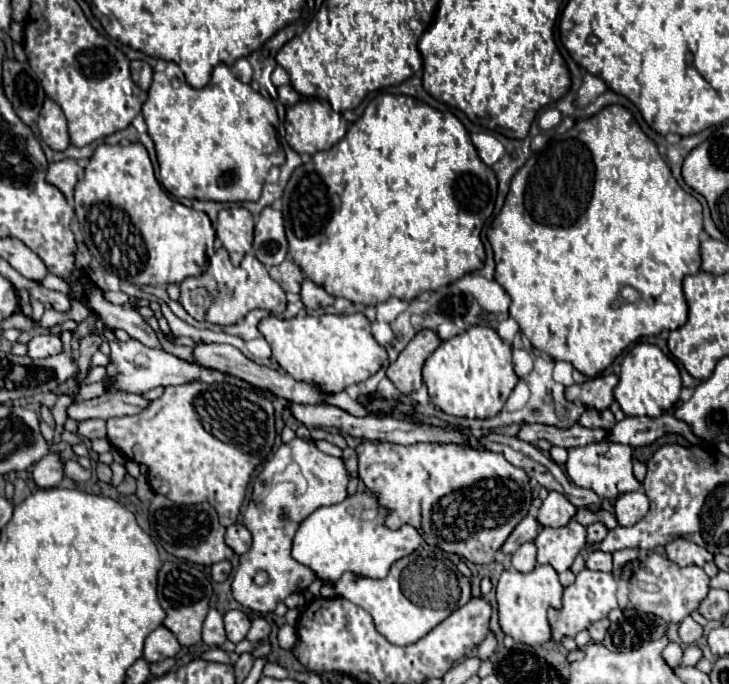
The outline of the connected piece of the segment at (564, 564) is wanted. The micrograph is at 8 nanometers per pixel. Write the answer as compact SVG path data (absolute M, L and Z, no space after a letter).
M573 522L573 528L541 528L535 538L537 564L549 564L557 572L565 572L585 544L585 528L579 522Z

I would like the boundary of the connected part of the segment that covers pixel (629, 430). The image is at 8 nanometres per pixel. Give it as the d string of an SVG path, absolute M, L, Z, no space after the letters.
M663 414L659 418L625 416L621 422L615 422L609 430L611 430L611 438L607 438L607 442L619 442L629 446L649 446L655 438L673 430L683 438L687 438L693 446L703 448L703 442L699 442L699 438L691 434L691 426L687 426L683 420L677 420L671 414Z

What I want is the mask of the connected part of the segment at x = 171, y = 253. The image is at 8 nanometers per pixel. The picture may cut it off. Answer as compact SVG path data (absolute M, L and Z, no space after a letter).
M139 142L127 148L109 144L95 148L85 166L85 178L75 186L75 214L93 258L111 274L131 284L179 284L187 276L199 276L215 253L216 232L207 214L187 208L165 194L155 178L147 148Z

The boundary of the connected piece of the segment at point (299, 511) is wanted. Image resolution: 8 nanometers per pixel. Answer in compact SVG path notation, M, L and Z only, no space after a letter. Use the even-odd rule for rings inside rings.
M293 438L291 442L281 444L281 448L265 464L265 468L253 482L253 498L251 498L249 508L245 508L245 512L243 512L243 524L253 534L253 544L247 554L239 556L239 566L237 566L237 572L233 578L233 590L235 590L233 596L239 604L243 604L245 608L249 608L253 612L267 614L267 612L273 612L275 606L279 602L283 602L289 594L305 592L309 588L309 584L315 580L315 574L307 566L303 566L291 558L293 536L295 536L299 524L309 514L313 514L317 508L343 502L347 496L347 492L345 492L347 482L349 482L349 476L345 472L343 460L323 454L315 446L315 442ZM291 462L299 464L301 474L305 476L305 480L309 484L303 494L297 494L295 486L289 482L273 484L273 476L277 472L283 472L283 468ZM281 512L287 512L287 518L277 520L277 514L281 514ZM257 570L267 570L269 584L265 584L265 586L253 584L253 574Z

